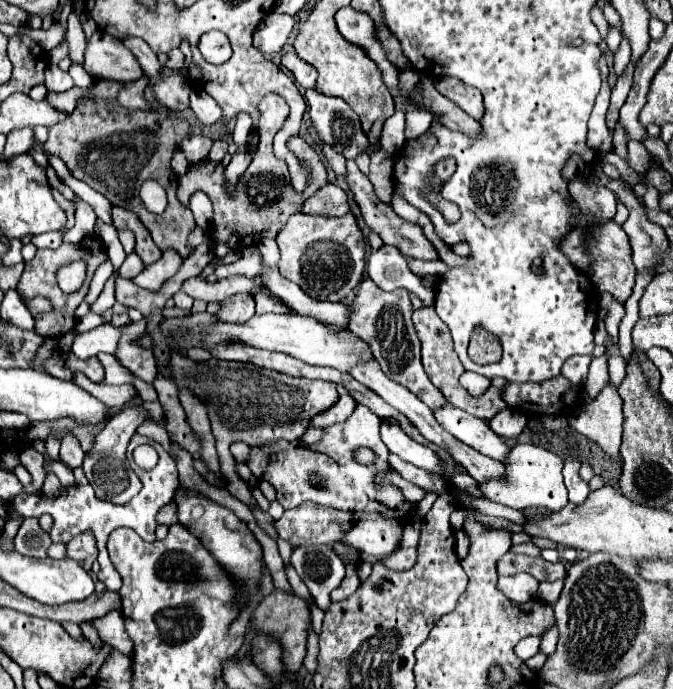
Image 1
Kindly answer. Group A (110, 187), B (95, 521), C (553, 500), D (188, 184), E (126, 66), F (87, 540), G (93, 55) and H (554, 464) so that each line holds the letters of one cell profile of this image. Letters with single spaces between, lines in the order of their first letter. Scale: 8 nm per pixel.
A
B
C H
D
E G
F

